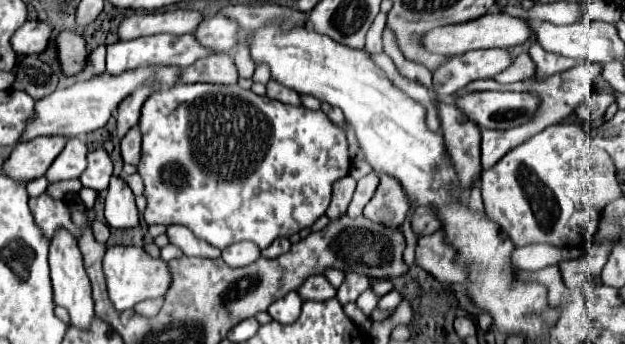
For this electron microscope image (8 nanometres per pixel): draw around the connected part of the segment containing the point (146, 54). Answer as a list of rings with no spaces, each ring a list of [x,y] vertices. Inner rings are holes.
[[[151,35],[151,37],[139,37],[131,41],[117,41],[115,45],[107,47],[107,71],[109,73],[123,73],[125,69],[135,69],[137,65],[145,63],[161,63],[161,65],[177,65],[177,67],[187,67],[193,65],[197,59],[207,57],[209,49],[201,49],[197,41],[193,41],[191,35]]]

